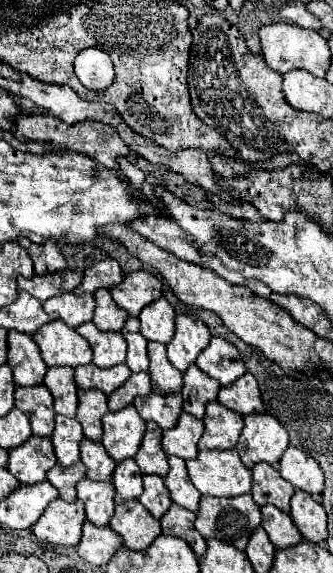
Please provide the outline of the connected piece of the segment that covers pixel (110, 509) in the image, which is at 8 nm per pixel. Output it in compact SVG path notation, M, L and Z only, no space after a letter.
M81 479L77 483L77 497L85 503L87 519L93 525L105 527L109 523L115 513L115 489L111 483Z

